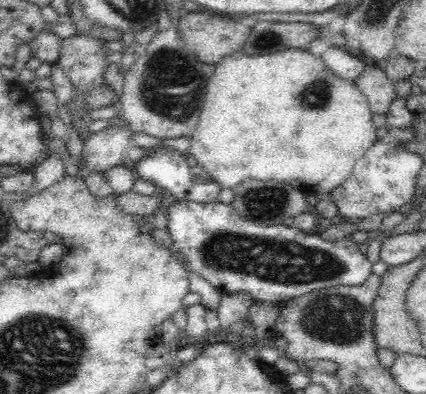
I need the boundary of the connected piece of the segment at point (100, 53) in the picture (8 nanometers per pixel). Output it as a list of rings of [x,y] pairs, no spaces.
[[[72,35],[61,39],[58,64],[72,81],[75,91],[84,93],[85,101],[91,108],[97,109],[118,102],[118,96],[104,83],[104,66],[106,66],[106,52],[102,49],[102,40],[88,35]]]

